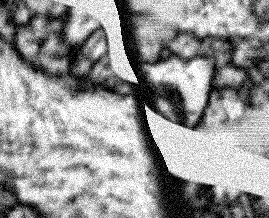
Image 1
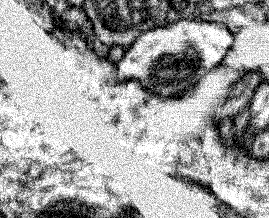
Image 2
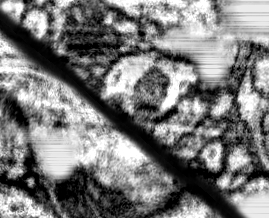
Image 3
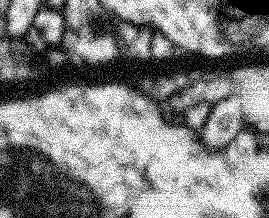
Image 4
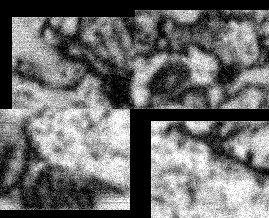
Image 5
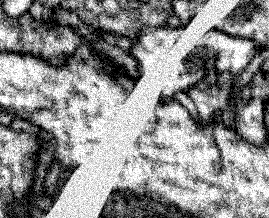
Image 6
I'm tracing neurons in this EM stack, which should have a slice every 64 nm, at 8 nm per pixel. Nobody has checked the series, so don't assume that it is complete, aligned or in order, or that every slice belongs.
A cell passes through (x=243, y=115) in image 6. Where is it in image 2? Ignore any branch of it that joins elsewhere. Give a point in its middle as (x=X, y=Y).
(x=266, y=101)

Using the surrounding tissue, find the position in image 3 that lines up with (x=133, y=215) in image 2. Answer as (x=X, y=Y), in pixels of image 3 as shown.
(x=155, y=194)

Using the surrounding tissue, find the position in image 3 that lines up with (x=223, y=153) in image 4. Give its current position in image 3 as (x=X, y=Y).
(x=241, y=189)

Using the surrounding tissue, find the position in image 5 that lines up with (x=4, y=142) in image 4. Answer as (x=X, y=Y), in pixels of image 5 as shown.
(x=31, y=169)

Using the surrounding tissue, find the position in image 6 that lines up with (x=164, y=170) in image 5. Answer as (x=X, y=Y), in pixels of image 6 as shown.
(x=191, y=165)

